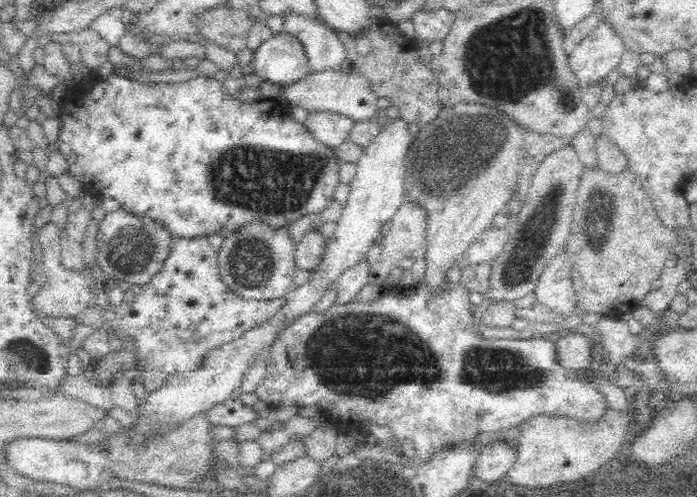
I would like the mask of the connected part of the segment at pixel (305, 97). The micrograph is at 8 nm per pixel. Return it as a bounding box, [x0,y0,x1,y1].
[283,69,378,122]

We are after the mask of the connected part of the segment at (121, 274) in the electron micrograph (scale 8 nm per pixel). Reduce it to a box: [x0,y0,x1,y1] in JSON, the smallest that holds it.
[95,208,175,291]

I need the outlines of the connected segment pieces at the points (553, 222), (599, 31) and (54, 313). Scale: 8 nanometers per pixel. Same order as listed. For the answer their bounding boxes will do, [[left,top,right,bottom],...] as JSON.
[[482,144,583,300],[569,14,626,89],[30,221,90,318]]

